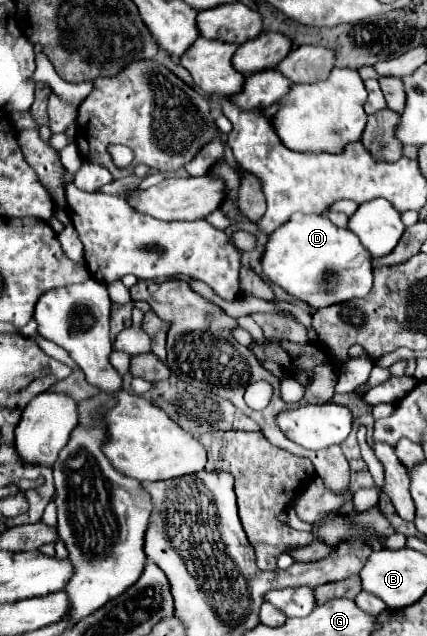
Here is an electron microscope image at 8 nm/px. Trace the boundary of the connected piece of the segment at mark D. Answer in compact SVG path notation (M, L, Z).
M294 213L288 223L270 235L262 267L270 281L286 289L292 297L320 309L356 297L366 297L372 289L370 261L372 255L352 231L336 227L324 215Z

